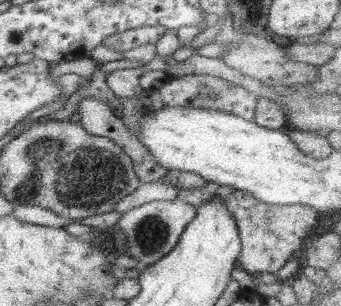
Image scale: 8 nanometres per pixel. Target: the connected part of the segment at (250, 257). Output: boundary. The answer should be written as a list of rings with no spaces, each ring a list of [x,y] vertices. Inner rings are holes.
[[[237,190],[230,195],[218,196],[229,207],[234,216],[241,239],[241,252],[237,264],[251,275],[276,274],[294,251],[298,251],[309,240],[319,214],[316,209],[301,205],[274,205],[264,203],[247,191]]]

